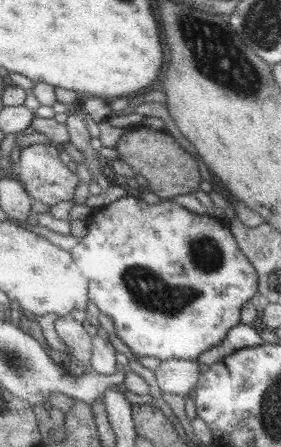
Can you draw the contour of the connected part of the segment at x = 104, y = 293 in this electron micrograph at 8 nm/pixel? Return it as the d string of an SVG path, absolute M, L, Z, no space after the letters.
M123 196L108 205L93 209L87 219L88 232L69 250L73 262L82 277L87 279L88 300L93 303L100 313L111 318L116 337L129 348L137 358L143 360L146 357L158 358L160 361L169 359L196 360L200 352L219 344L227 334L227 331L241 322L241 309L258 291L258 278L253 265L247 260L242 250L237 246L228 224L218 218L210 218L206 215L193 213L171 199L162 199L157 204L147 204L141 199L131 196Z

